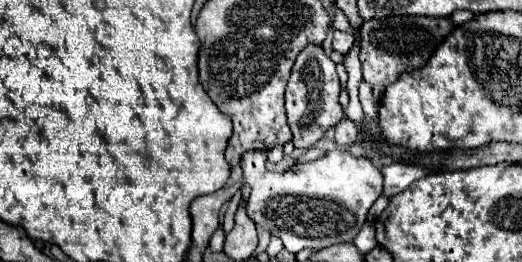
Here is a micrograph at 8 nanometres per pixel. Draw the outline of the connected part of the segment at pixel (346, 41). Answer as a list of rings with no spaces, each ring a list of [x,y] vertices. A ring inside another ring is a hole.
[[[334,30],[334,42],[332,42],[332,48],[340,54],[346,54],[354,44],[354,36],[350,32],[340,32],[340,30]]]

